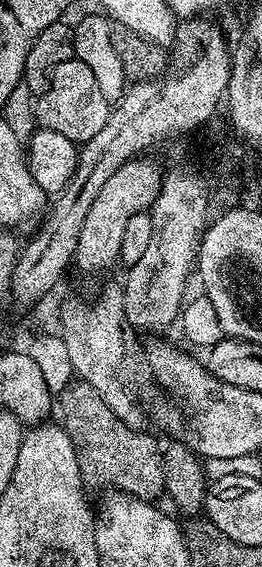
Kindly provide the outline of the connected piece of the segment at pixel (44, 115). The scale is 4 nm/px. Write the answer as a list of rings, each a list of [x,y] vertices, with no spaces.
[[[76,57],[66,60],[54,72],[54,80],[50,82],[50,89],[35,99],[36,121],[41,127],[50,132],[58,132],[66,136],[66,140],[83,144],[88,142],[106,124],[110,113],[110,104],[106,96],[98,88],[98,80],[94,80],[94,72],[82,60]]]

